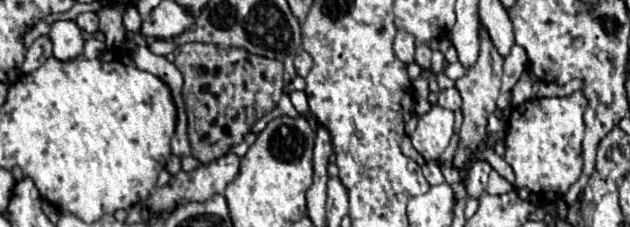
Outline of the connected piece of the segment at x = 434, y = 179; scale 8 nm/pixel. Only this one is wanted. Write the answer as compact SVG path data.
M423 164L423 166L421 166L421 170L423 170L425 180L427 180L431 186L435 186L435 184L443 184L443 182L445 182L445 178L443 178L443 174L441 174L441 168L439 168L439 166Z

